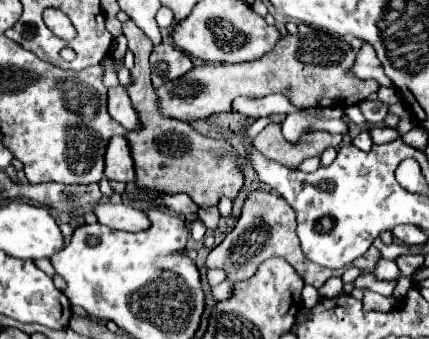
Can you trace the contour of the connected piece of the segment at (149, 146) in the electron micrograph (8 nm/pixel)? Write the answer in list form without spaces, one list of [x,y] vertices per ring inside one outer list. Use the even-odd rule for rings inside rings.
[[[133,21],[123,23],[123,35],[127,37],[129,49],[135,55],[135,67],[131,69],[135,83],[127,89],[127,93],[133,101],[133,107],[141,115],[143,125],[141,131],[131,131],[125,135],[135,161],[137,187],[147,193],[185,193],[199,207],[217,205],[221,197],[235,199],[243,187],[243,171],[237,165],[239,153],[229,141],[205,137],[197,133],[187,121],[161,115],[157,95],[149,79],[149,55],[153,43],[149,43],[149,39]]]

